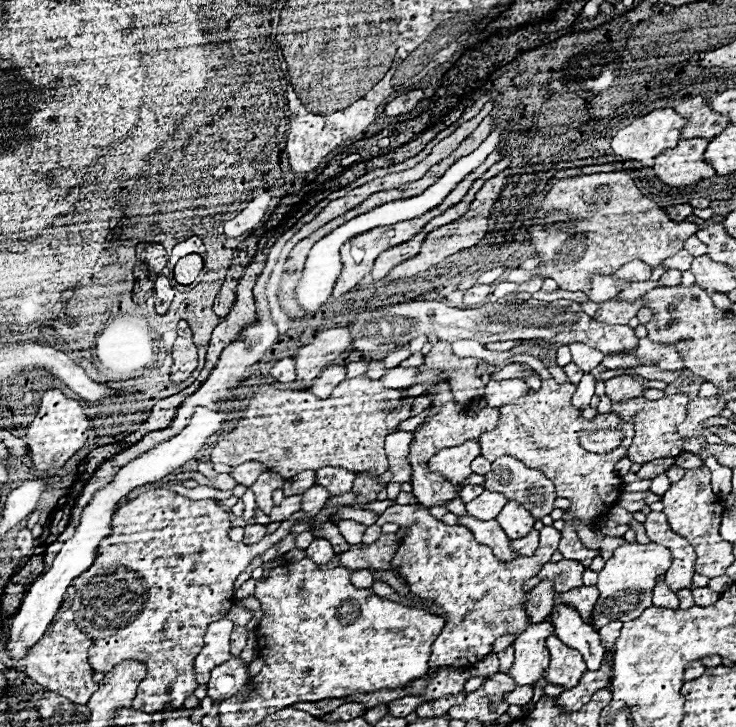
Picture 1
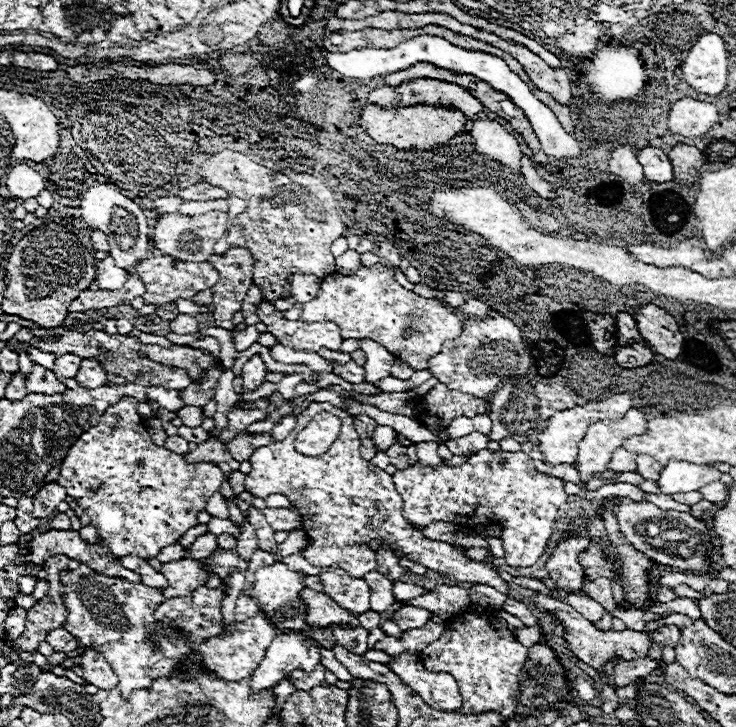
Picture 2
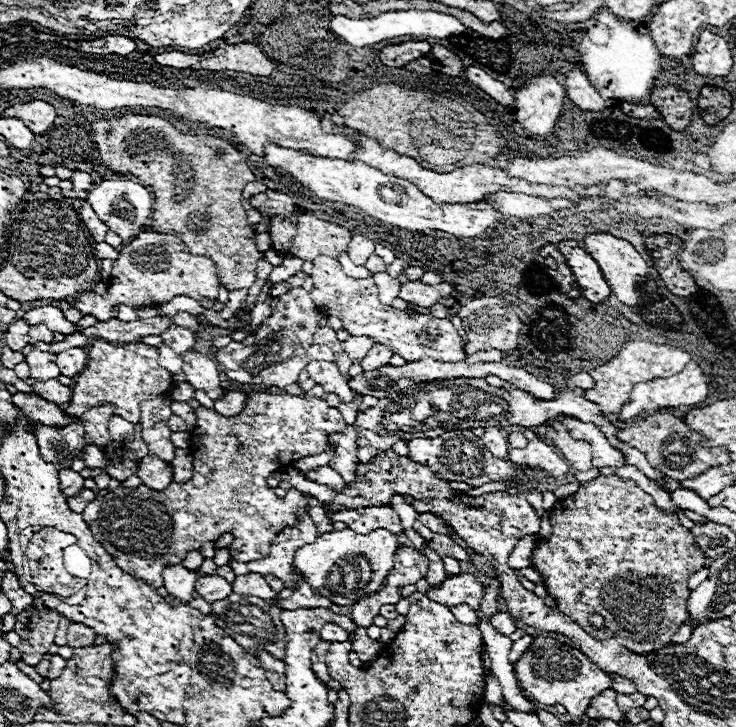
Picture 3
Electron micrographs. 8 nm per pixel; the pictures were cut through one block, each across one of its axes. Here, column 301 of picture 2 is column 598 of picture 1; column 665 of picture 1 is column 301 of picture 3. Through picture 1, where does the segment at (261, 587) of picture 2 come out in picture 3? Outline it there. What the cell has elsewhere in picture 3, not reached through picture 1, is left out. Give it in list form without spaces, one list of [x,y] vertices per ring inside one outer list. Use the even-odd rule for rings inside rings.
[[[350,528],[332,530],[314,544],[304,544],[296,550],[294,564],[306,576],[306,582],[316,594],[326,596],[334,606],[352,606],[358,600],[378,592],[394,566],[394,554],[398,550],[398,536],[384,532],[382,528],[370,534],[356,534]]]

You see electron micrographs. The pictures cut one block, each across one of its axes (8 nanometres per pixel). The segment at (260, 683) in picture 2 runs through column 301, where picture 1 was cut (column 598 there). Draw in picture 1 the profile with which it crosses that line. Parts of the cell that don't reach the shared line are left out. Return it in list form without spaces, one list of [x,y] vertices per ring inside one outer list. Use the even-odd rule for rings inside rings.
[[[560,602],[554,604],[552,622],[554,622],[554,634],[564,644],[576,648],[582,654],[588,670],[598,670],[606,652],[598,632],[590,628],[590,624],[586,624],[574,608],[568,608],[566,604]]]

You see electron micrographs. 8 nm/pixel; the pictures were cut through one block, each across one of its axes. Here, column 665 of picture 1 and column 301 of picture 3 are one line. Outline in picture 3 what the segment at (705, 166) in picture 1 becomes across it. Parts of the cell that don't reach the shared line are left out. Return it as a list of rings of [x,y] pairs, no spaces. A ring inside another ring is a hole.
[[[268,144],[266,162],[276,168],[284,168],[294,178],[298,178],[306,188],[310,188],[318,198],[326,198],[332,202],[348,204],[360,208],[368,216],[374,216],[386,224],[396,228],[426,232],[440,230],[448,232],[456,238],[476,238],[484,234],[488,228],[494,228],[498,222],[506,222],[508,216],[498,212],[492,204],[436,204],[432,198],[422,194],[412,182],[382,174],[376,168],[370,168],[364,162],[346,162],[332,158],[318,158],[306,152],[296,152],[290,148],[280,148],[276,144]]]

